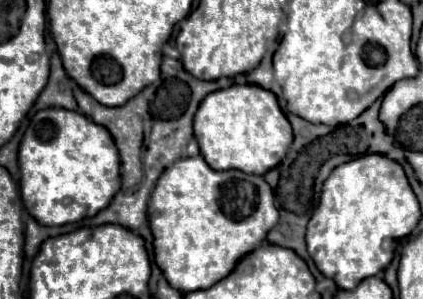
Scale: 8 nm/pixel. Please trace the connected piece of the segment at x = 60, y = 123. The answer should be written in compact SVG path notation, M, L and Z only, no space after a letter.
M59 107L37 111L19 145L23 205L39 225L49 227L95 217L121 189L119 167L117 147L105 127Z

